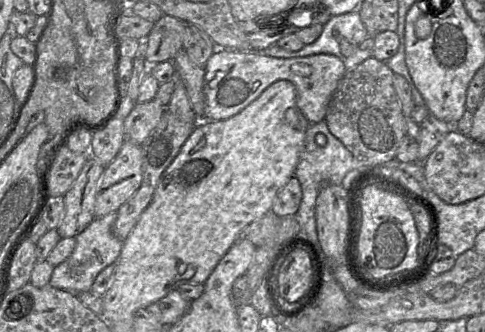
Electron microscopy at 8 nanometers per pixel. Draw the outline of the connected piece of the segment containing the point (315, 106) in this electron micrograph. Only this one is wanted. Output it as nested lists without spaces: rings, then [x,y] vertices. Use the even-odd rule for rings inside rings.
[[[217,48],[214,53],[210,56],[208,59],[206,66],[205,66],[205,75],[204,75],[204,86],[203,86],[203,92],[205,95],[205,110],[204,110],[204,117],[199,119],[205,119],[205,120],[224,120],[227,119],[241,110],[243,110],[245,107],[247,107],[252,101],[254,101],[267,87],[269,87],[272,83],[278,80],[289,80],[291,81],[296,89],[296,102],[297,106],[305,116],[305,118],[308,120],[310,124],[312,123],[319,123],[322,120],[325,120],[326,113],[327,113],[327,107],[330,102],[330,99],[332,97],[332,94],[337,88],[337,85],[339,81],[343,78],[346,68],[343,64],[343,62],[336,56],[331,54],[314,54],[310,56],[305,57],[294,57],[294,58],[277,58],[277,57],[271,57],[269,55],[264,54],[262,51],[239,51],[239,50],[232,50],[232,49],[226,49],[226,48]]]

